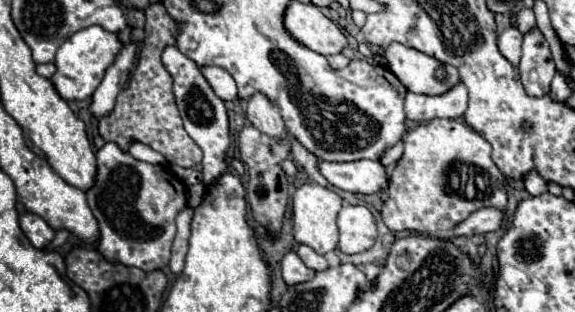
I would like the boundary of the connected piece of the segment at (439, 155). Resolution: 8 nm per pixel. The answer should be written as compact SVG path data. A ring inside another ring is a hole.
M434 119L422 123L416 129L406 133L404 155L390 173L388 199L380 211L382 221L390 231L416 231L422 235L436 235L440 231L450 231L458 221L464 221L470 213L494 207L506 209L506 177L500 173L496 163L490 157L490 143L458 119Z

